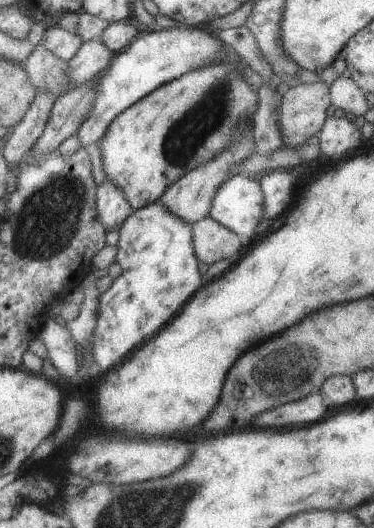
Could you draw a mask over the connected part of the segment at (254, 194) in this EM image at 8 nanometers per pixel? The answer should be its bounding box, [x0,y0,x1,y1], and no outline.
[209,174,264,238]

